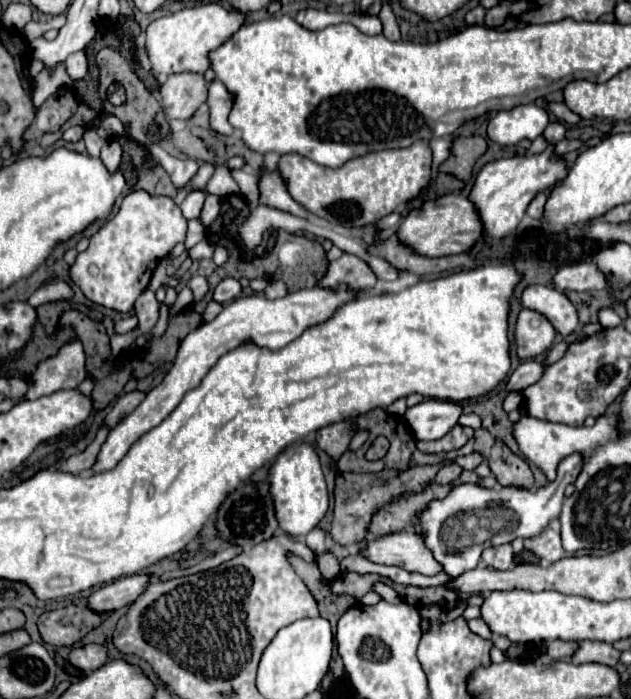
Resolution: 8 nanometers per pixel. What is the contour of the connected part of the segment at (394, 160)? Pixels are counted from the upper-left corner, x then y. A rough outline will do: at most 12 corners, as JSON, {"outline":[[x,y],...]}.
{"outline":[[422,140],[324,168],[284,154],[292,198],[344,228],[430,184]]}

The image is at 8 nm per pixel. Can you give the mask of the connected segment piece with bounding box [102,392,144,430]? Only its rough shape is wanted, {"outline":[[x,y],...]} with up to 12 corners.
{"outline":[[142,392],[122,394],[102,426],[112,430],[144,400]]}

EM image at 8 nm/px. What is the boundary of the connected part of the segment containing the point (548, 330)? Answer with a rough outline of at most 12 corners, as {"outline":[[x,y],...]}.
{"outline":[[534,310],[516,318],[520,360],[540,358],[556,338],[552,324]]}

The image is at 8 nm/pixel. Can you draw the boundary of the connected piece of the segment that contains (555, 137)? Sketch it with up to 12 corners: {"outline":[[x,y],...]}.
{"outline":[[552,122],[544,130],[550,144],[558,144],[566,134],[562,122]]}

